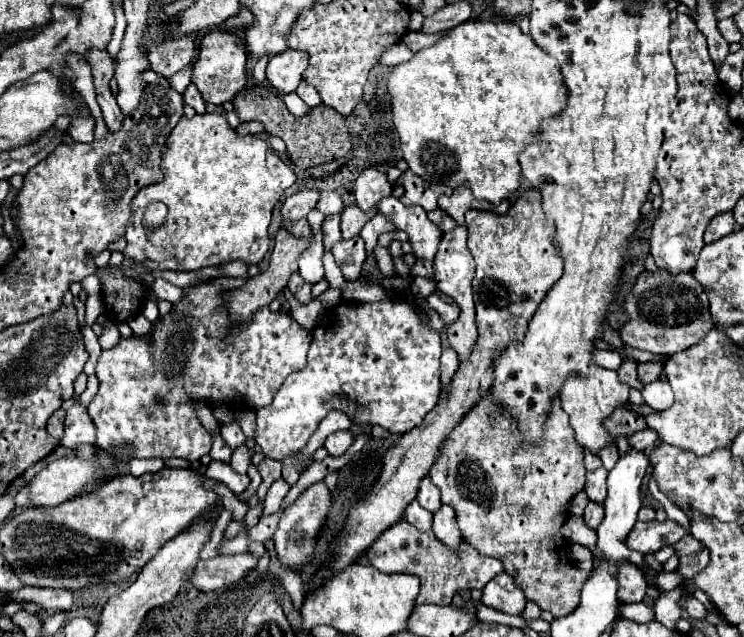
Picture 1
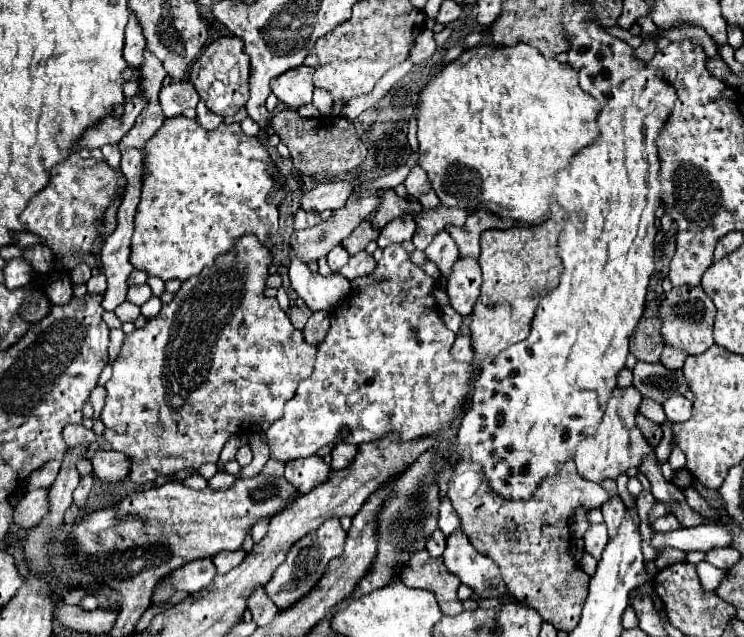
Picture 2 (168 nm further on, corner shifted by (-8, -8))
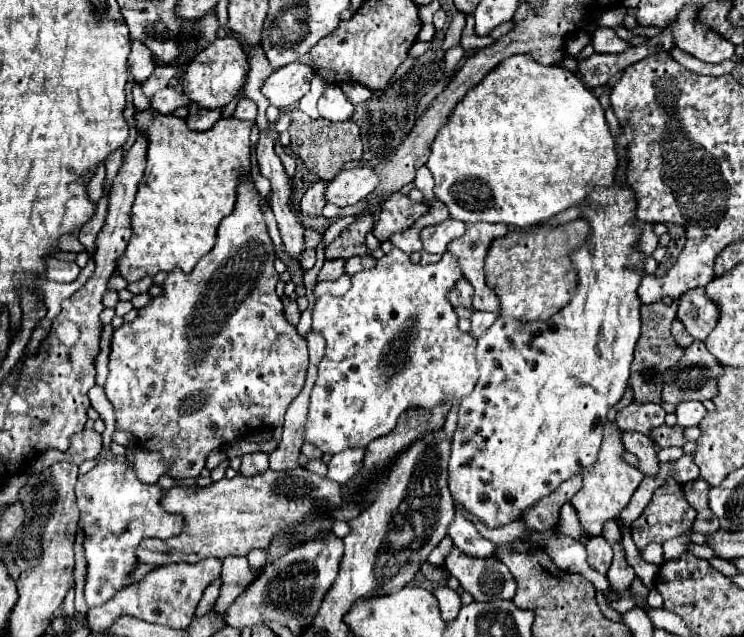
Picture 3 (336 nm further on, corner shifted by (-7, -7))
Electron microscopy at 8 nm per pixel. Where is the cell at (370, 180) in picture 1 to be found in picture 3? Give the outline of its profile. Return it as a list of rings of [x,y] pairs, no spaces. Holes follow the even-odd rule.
[[[403,193],[391,195],[381,205],[381,213],[375,223],[373,235],[379,241],[385,241],[389,239],[389,235],[411,227],[423,213],[427,213],[427,205],[424,202],[413,202]]]

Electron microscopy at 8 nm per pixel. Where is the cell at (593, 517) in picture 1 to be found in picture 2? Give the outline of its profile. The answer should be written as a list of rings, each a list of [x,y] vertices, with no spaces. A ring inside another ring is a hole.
[[[592,524],[590,530],[586,532],[584,536],[584,550],[594,556],[596,560],[600,560],[602,556],[602,550],[606,546],[606,540],[608,540],[608,534],[606,534],[606,524]]]

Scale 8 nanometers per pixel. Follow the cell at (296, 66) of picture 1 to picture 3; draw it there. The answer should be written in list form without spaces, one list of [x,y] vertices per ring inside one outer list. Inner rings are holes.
[[[291,63],[289,67],[281,67],[267,77],[261,87],[261,93],[269,99],[271,105],[283,109],[297,103],[305,93],[309,93],[309,83],[313,77],[313,69],[303,63]]]

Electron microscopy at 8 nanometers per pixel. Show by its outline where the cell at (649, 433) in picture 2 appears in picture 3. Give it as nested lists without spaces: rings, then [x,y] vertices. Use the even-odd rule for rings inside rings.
[[[679,425],[675,427],[655,427],[651,431],[651,439],[655,441],[657,447],[683,447],[685,445],[685,437],[683,437],[683,429]]]

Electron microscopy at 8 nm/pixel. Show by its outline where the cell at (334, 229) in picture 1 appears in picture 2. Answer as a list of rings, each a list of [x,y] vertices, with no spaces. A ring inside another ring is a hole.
[[[336,246],[330,254],[328,254],[328,266],[332,272],[338,272],[346,262],[348,262],[348,252],[344,250],[344,246]]]

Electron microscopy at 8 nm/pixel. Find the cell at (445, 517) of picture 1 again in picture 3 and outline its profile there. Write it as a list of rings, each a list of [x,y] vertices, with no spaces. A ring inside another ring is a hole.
[[[453,547],[445,559],[445,569],[459,579],[461,587],[471,593],[475,601],[513,599],[515,595],[513,575],[499,559],[471,557]]]

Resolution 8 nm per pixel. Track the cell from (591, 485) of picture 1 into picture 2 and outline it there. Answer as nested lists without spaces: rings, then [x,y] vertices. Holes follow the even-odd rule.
[[[612,496],[610,502],[602,506],[602,514],[604,514],[604,522],[608,526],[608,536],[614,536],[614,532],[618,532],[618,524],[622,524],[626,506],[622,504],[622,500],[618,496]]]

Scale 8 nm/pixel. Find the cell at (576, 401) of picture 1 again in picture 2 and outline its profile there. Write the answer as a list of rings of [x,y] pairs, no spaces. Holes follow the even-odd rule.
[[[632,386],[626,388],[626,390],[616,388],[612,392],[606,414],[604,414],[604,418],[598,426],[598,436],[586,438],[578,444],[578,454],[576,454],[574,462],[576,462],[576,468],[578,468],[580,476],[584,476],[590,482],[602,484],[608,478],[616,480],[628,468],[638,468],[640,466],[642,456],[652,450],[652,446],[646,442],[646,438],[642,436],[642,432],[638,430],[638,426],[634,422],[640,400],[642,400],[642,396]]]

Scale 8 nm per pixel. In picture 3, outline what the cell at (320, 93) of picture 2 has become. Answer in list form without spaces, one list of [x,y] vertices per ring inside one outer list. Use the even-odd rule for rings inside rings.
[[[329,85],[317,103],[319,115],[329,121],[345,121],[353,115],[353,103],[343,95],[339,85]]]

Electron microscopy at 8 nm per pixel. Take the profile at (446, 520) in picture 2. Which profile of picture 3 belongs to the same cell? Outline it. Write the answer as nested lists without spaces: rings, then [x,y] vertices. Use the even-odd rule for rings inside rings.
[[[455,517],[449,523],[449,537],[453,539],[455,547],[459,547],[463,553],[473,555],[473,557],[493,557],[495,555],[495,545],[487,539],[483,539],[475,525],[463,517]]]

